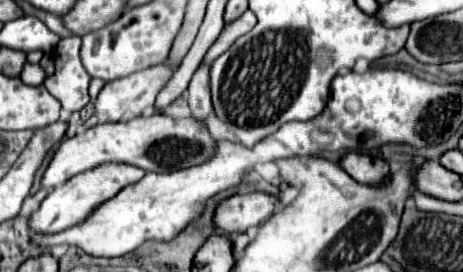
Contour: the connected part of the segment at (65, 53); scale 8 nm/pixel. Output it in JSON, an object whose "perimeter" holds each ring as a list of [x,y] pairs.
{"perimeter":[[[80,36],[64,38],[56,48],[56,72],[44,80],[46,90],[62,104],[64,116],[82,110],[88,102],[90,74],[80,62]]]}

